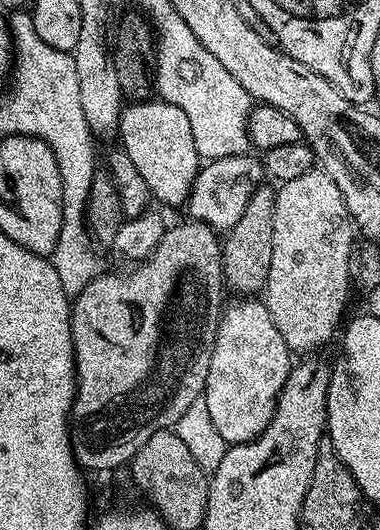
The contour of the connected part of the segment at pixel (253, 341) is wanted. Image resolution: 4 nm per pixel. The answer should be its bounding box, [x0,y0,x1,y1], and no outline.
[205,299,292,446]

